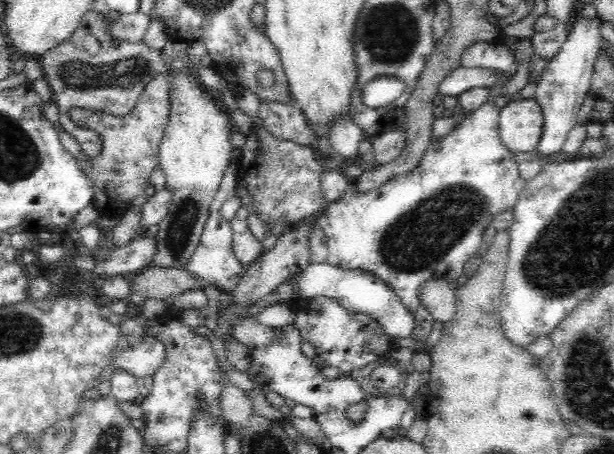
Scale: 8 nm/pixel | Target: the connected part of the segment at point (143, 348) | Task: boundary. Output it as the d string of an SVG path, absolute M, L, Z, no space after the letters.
M147 338L145 342L129 348L129 350L117 350L117 360L113 360L109 366L105 366L97 376L95 384L107 382L113 376L113 370L125 370L135 378L153 378L157 370L165 364L167 348L163 342L155 338Z

